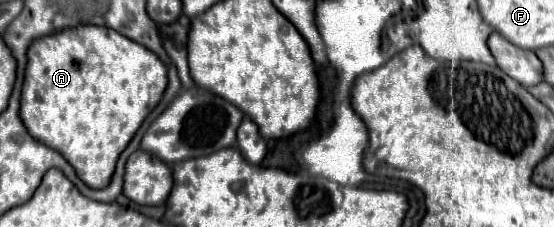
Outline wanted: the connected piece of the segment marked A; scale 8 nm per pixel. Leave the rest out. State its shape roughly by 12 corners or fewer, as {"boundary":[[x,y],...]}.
{"boundary":[[104,26],[36,38],[20,118],[92,188],[166,66]]}

